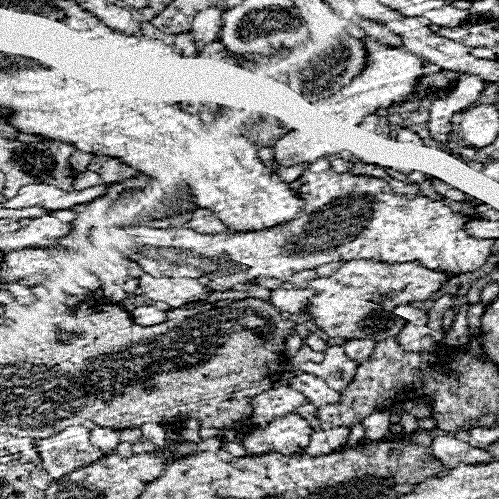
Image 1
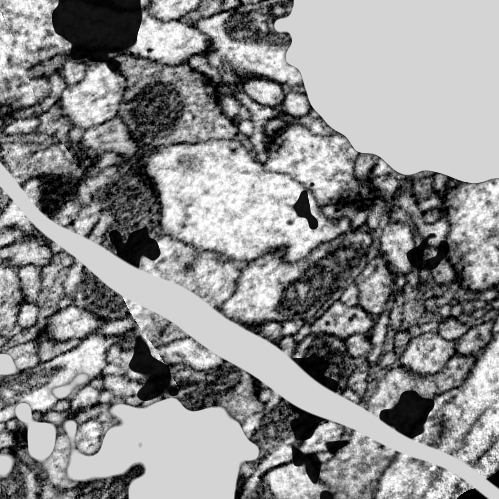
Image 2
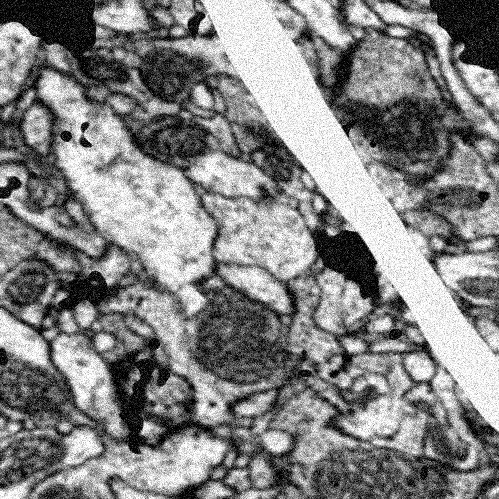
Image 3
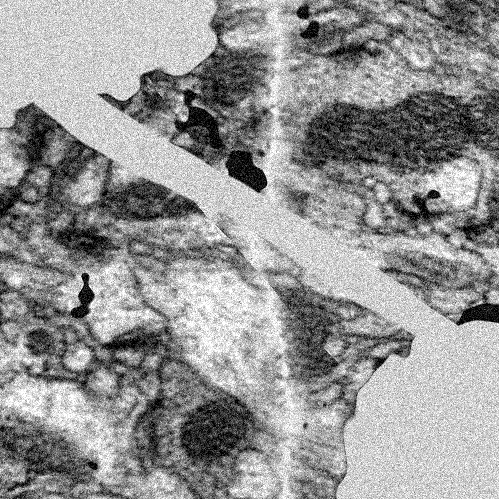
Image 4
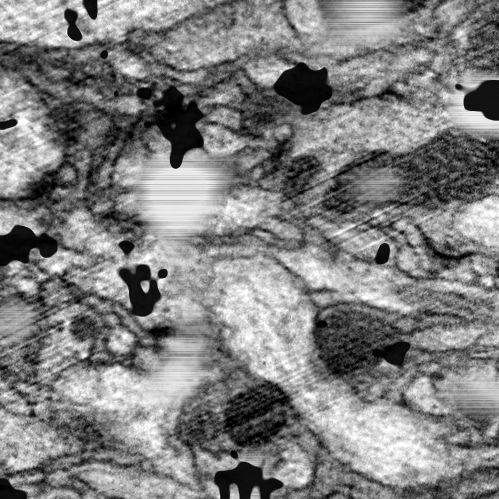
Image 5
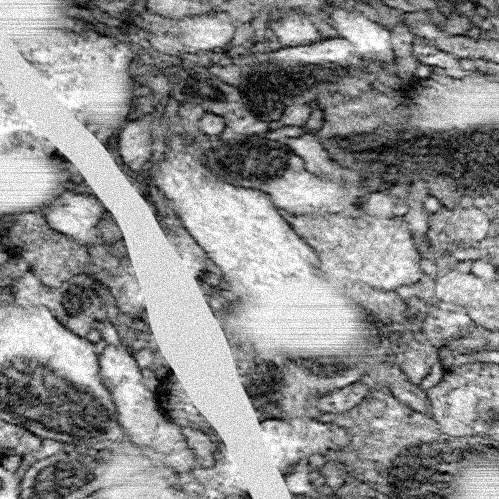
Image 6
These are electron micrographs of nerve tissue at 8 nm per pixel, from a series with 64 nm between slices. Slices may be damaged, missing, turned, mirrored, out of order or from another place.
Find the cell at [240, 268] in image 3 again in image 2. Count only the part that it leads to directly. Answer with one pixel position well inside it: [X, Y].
[71, 321]

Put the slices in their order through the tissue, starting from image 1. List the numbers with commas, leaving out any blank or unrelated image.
1, 5, 4, 2, 6, 3

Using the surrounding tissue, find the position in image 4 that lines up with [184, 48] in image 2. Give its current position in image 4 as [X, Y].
[146, 469]

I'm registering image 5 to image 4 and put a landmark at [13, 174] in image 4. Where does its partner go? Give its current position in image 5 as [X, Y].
[52, 158]

